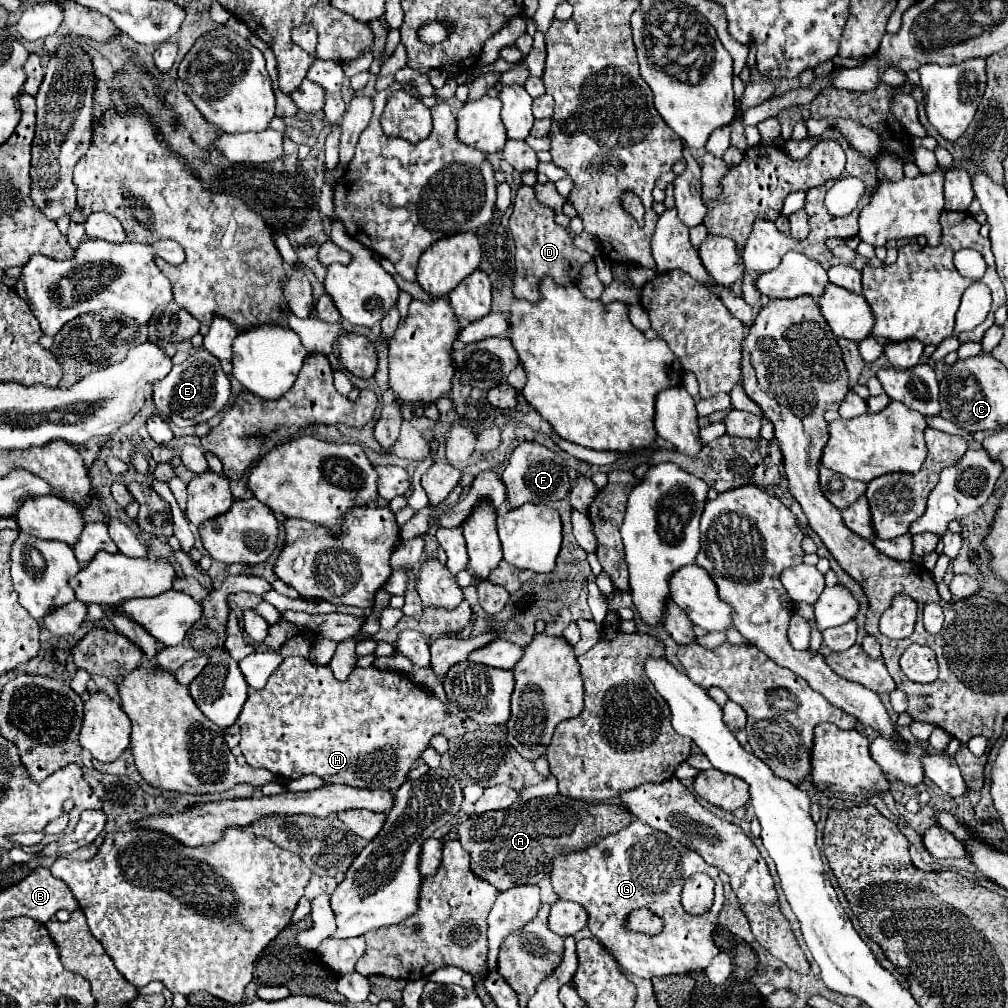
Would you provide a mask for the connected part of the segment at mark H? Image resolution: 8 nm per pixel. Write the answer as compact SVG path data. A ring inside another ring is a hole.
M286 658L262 690L250 688L238 726L242 734L240 748L248 766L266 768L286 780L316 774L328 784L348 784L370 790L382 788L392 792L406 782L406 774L434 734L456 738L466 732L456 714L448 714L434 694L418 688L406 674L382 672L374 666L356 666L350 676L340 682L332 676L330 666L314 664L308 658Z

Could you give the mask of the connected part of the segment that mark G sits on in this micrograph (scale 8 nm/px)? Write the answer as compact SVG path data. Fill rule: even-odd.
M632 820L626 828L610 834L590 848L554 858L550 882L560 898L578 902L582 908L586 908L588 928L594 938L602 942L616 962L634 976L654 978L704 970L720 952L712 940L712 930L718 924L718 912L724 902L718 870L706 864L692 850L686 850L686 846L680 842L674 842L674 838L666 838L666 834L650 830L650 826L638 820ZM606 850L610 852L608 858L602 856ZM696 872L706 872L714 878L712 916L690 916L680 904L684 880ZM640 908L648 908L664 922L662 932L648 936L626 928L630 912Z

